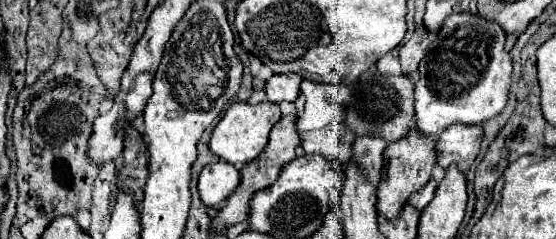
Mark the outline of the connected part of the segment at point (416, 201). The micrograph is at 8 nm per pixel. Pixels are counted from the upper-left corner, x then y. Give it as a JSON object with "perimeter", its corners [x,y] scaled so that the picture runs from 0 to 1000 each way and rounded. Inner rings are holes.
{"perimeter":[[[773,749],[763,791],[755,791],[752,808],[745,808],[745,816],[734,833],[734,849],[737,849],[741,866],[748,866],[748,874],[759,883],[759,874],[777,841],[784,782],[788,782],[788,757],[784,757],[784,749]]]}

